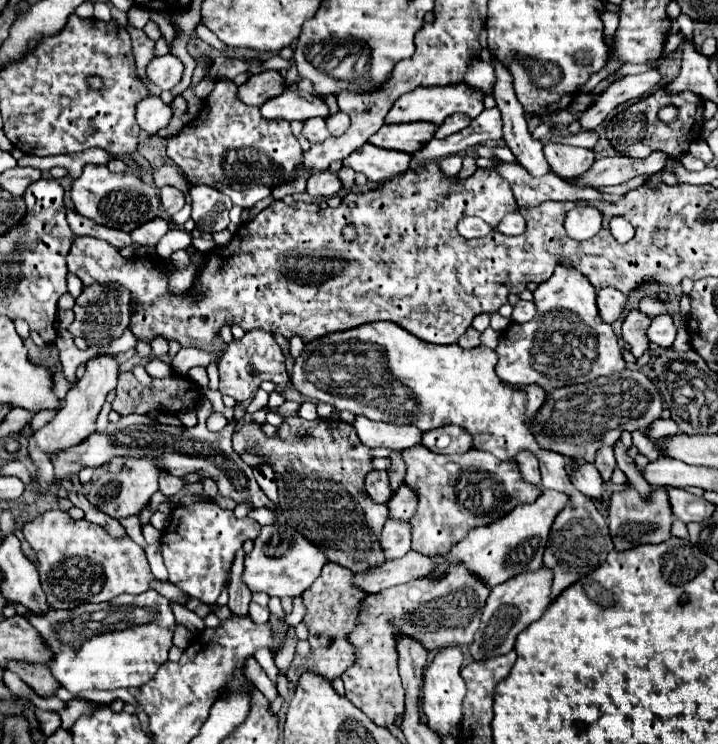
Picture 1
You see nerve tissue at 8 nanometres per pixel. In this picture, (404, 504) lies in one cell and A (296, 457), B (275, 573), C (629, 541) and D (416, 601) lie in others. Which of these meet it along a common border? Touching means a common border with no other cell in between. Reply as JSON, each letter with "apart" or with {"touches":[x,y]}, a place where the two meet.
{"A":{"touches":[388,510]},"B":"apart","C":"apart","D":"apart"}

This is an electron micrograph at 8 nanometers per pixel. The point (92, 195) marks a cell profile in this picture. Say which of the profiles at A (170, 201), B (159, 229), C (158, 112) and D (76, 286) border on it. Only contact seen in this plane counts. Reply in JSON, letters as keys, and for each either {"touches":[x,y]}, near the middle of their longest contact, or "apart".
{"A":{"touches":[159,204]},"B":{"touches":[146,222]},"C":"apart","D":"apart"}

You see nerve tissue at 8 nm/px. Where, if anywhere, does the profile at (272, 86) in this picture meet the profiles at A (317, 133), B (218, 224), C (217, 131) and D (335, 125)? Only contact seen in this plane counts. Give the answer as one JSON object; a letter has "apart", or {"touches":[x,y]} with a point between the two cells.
{"A":"apart","B":"apart","C":{"touches":[242,101]},"D":"apart"}

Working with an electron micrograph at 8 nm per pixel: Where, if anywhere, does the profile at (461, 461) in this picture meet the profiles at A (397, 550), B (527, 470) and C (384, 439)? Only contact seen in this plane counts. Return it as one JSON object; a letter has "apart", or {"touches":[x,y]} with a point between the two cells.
{"A":{"touches":[411,534]},"B":{"touches":[524,480]},"C":{"touches":[412,446]}}

